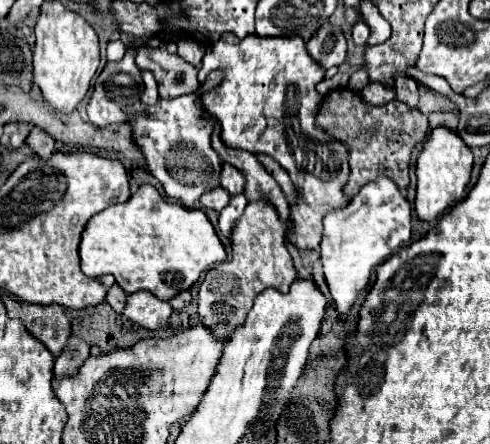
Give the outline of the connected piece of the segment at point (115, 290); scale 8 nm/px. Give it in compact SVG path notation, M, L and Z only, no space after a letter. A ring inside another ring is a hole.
M114 284L114 286L108 290L108 294L106 294L106 302L108 302L116 312L122 312L122 310L124 310L124 302L126 302L126 292L124 292L118 284Z

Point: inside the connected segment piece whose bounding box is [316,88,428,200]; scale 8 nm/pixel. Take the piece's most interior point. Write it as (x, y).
(374, 151)

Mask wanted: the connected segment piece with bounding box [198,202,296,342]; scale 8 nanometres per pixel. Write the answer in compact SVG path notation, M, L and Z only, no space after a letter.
M250 202L242 218L236 222L236 230L232 232L230 240L232 260L208 270L198 290L200 322L214 336L222 336L224 342L228 342L234 330L244 324L246 312L252 308L252 302L260 292L266 288L288 292L290 284L296 280L296 268L290 252L286 250L286 224L280 222L276 210L272 210L272 204Z

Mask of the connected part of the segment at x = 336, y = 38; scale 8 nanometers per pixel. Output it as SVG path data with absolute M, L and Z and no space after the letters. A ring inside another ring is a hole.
M324 24L324 28L320 28L320 32L316 32L316 36L312 36L312 40L306 44L308 54L324 68L332 68L332 66L340 66L346 58L346 38L342 34L342 30L338 26L332 24Z

